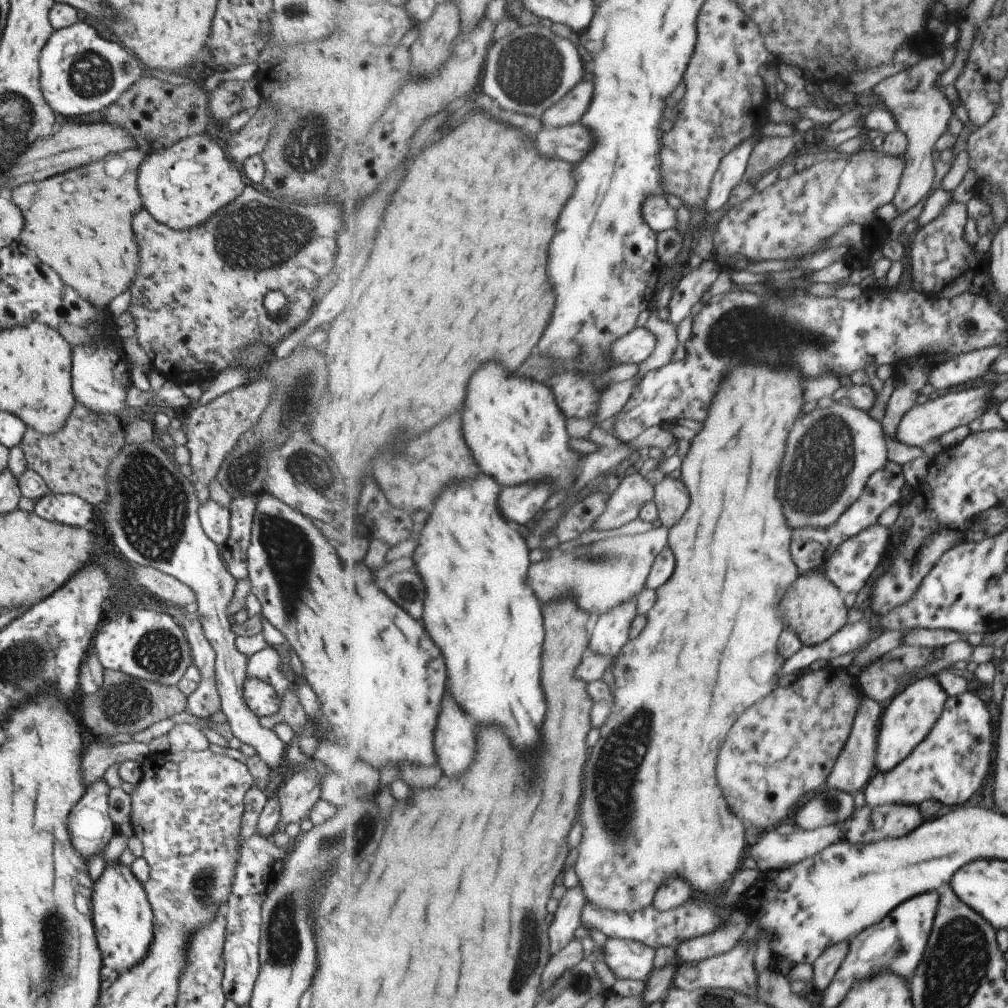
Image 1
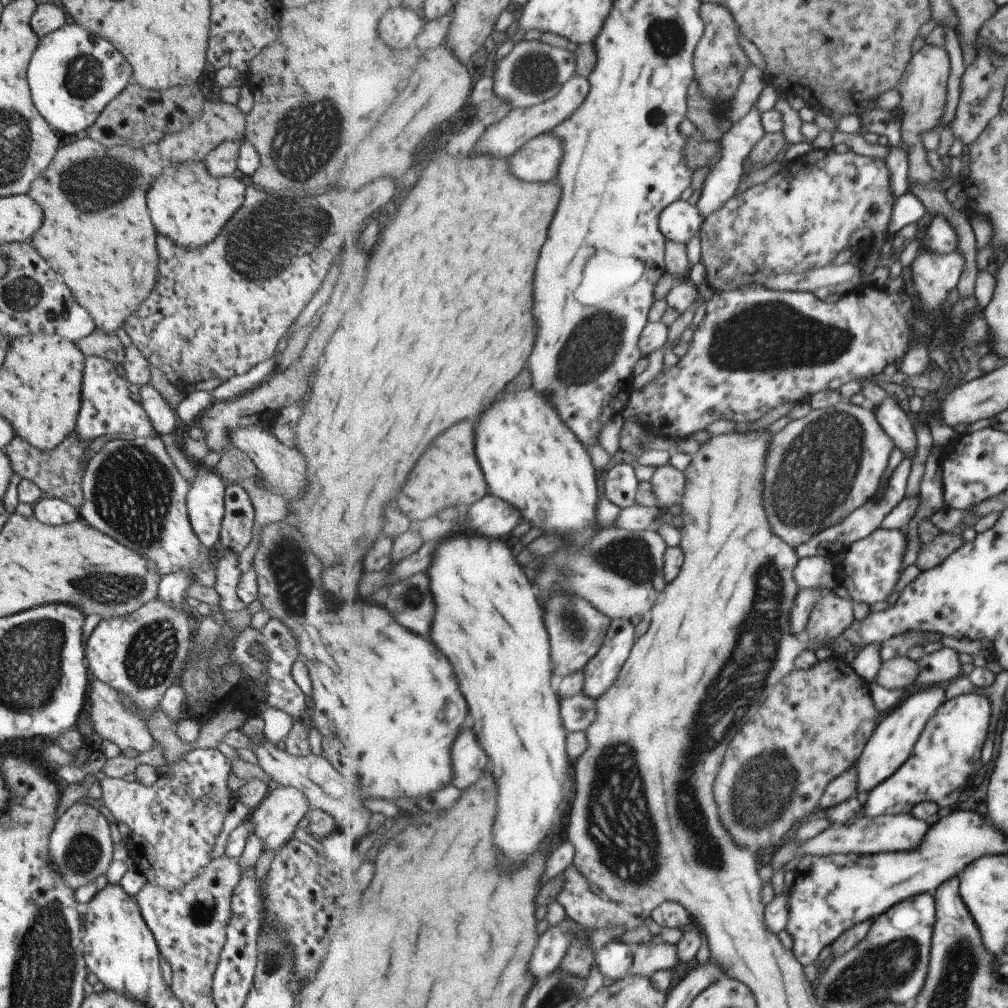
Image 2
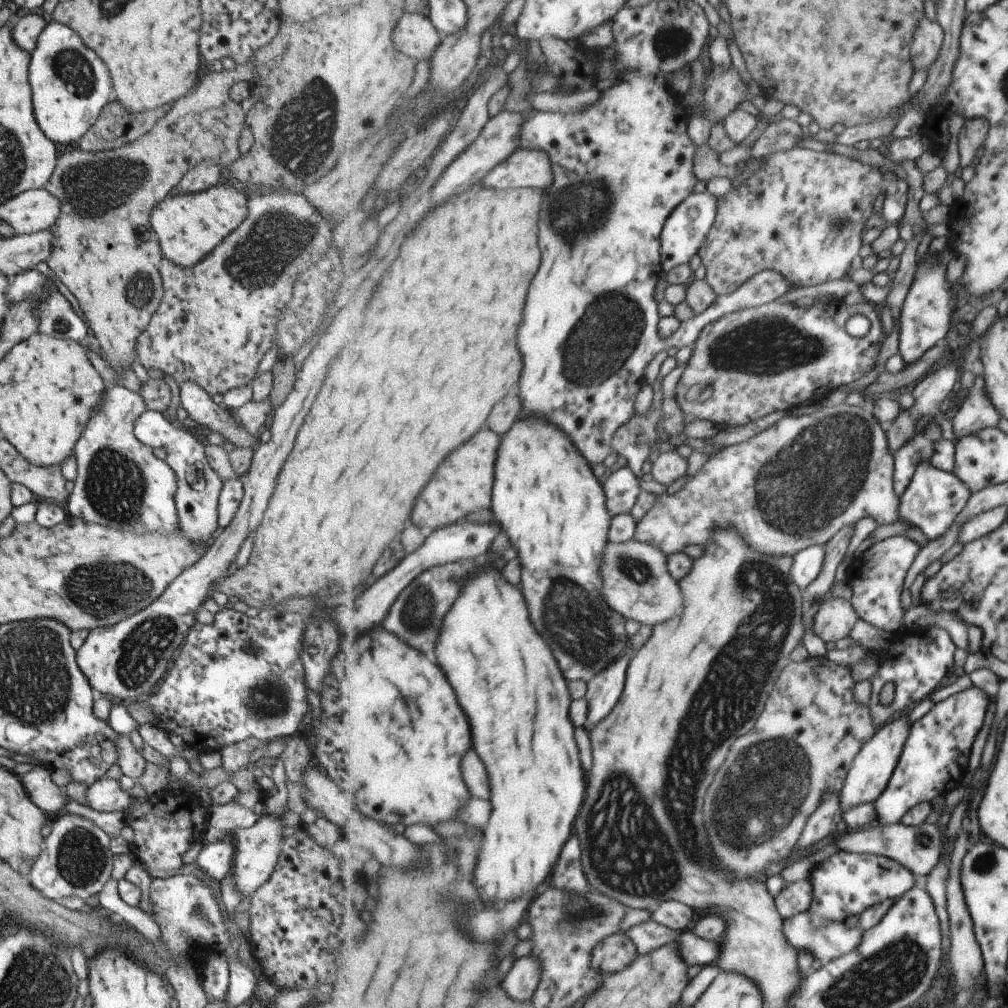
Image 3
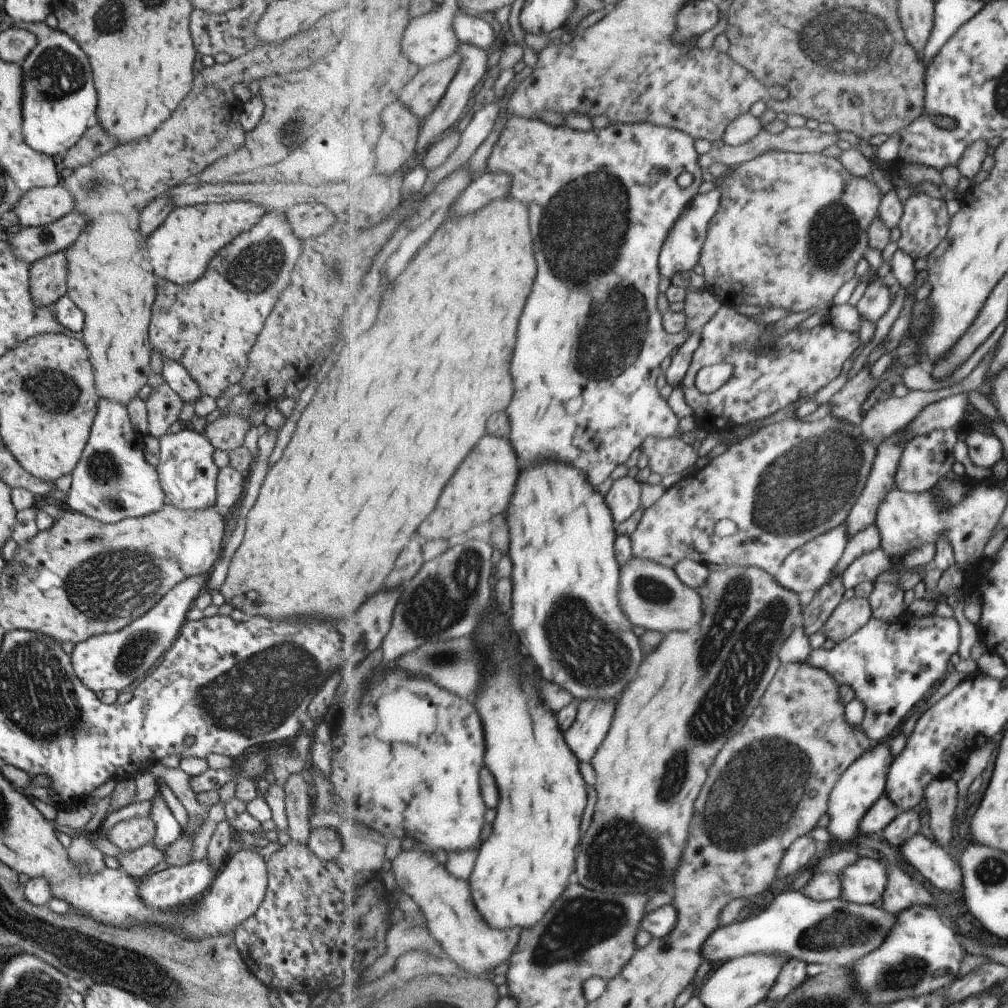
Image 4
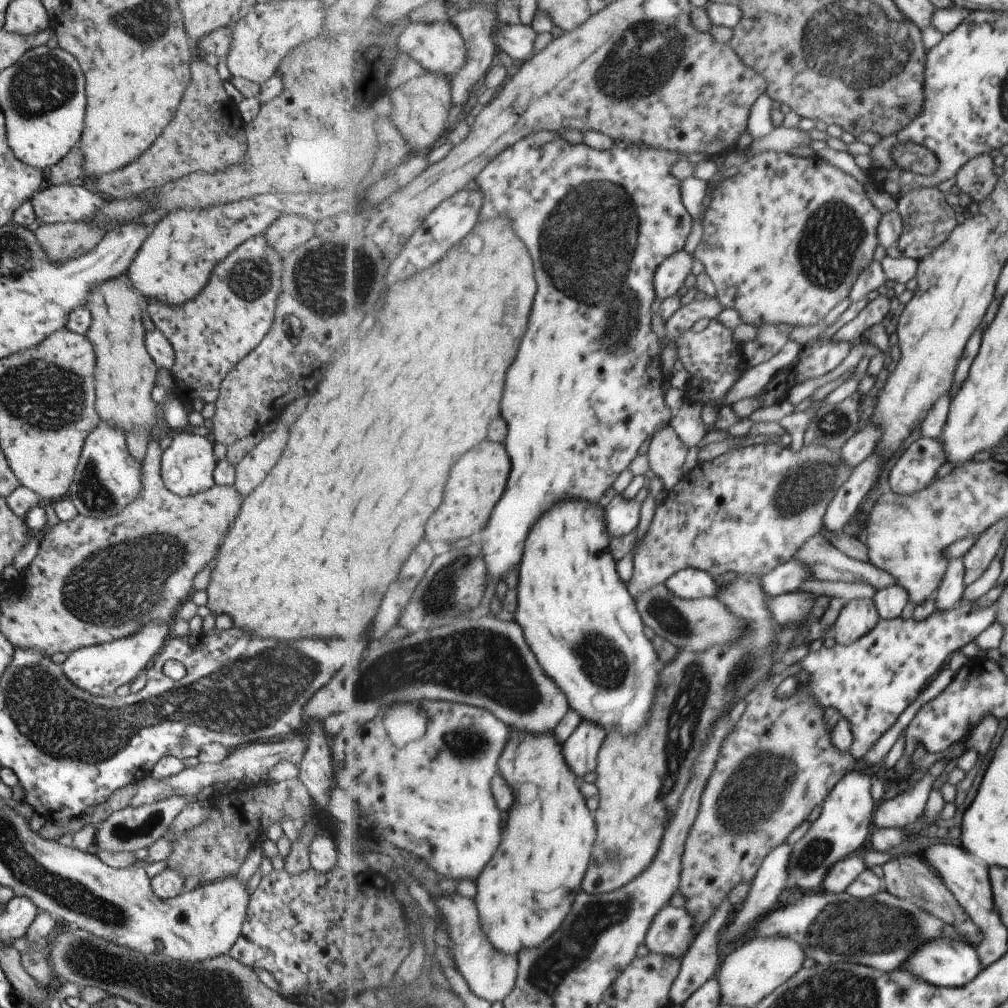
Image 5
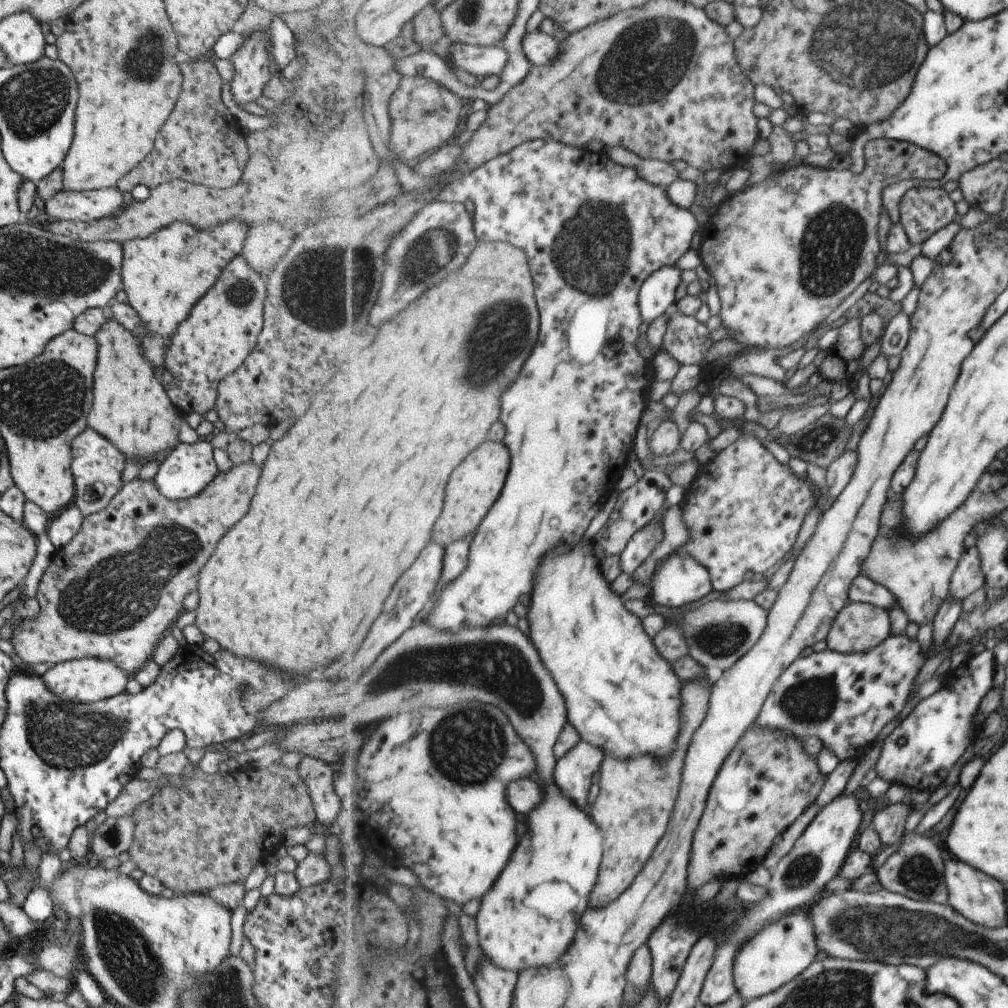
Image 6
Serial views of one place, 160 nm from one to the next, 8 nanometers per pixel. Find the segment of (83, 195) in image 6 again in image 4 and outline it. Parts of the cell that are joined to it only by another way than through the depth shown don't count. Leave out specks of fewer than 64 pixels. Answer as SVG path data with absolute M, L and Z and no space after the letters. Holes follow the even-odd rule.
M61 184L35 187L21 195L11 211L17 217L18 228L40 227L55 222L71 212L72 194Z

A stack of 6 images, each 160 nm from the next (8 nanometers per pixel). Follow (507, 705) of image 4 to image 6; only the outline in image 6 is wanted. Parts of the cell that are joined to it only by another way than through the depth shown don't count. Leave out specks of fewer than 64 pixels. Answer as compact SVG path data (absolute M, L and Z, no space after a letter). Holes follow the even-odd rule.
M543 784L543 802L527 818L529 830L497 884L480 902L476 918L484 956L504 970L521 974L531 966L549 966L573 942L579 918L595 888L605 836L591 814L563 796L557 784Z

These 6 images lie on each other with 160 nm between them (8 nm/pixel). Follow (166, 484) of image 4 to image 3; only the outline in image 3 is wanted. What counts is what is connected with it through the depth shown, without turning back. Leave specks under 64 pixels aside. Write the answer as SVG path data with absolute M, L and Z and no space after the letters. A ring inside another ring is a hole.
M144 411L137 420L133 420L133 435L143 445L163 448L166 451L165 464L173 470L175 493L173 502L177 512L178 528L185 532L185 538L191 544L209 545L218 533L217 504L221 491L221 478L209 466L205 446L196 440L188 429L172 426L159 412Z

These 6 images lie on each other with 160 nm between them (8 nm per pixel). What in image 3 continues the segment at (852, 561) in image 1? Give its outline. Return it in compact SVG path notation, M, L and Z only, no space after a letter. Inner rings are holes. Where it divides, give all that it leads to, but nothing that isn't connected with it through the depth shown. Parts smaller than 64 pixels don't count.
M895 536L877 542L875 546L856 556L849 572L849 584L852 587L852 602L856 606L860 619L883 631L895 631L901 625L907 625L905 612L907 608L901 604L903 588L905 588L905 576L911 564L920 556L921 546L908 537Z

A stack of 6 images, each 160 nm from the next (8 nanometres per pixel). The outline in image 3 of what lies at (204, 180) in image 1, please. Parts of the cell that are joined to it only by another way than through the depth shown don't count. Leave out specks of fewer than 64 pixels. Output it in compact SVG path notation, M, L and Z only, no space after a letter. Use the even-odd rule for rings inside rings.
M229 183L191 194L170 192L166 195L149 214L149 223L156 235L162 258L181 268L191 268L203 260L203 256L207 256L245 220L247 202L239 188L236 183Z

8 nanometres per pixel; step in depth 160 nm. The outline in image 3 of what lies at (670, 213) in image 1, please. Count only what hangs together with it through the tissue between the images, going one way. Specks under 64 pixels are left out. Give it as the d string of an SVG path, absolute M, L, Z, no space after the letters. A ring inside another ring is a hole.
M701 188L692 196L689 196L689 199L685 200L680 207L675 208L675 212L665 224L661 238L661 264L665 273L668 274L671 270L675 270L677 266L687 264L693 256L698 255L707 234L715 225L718 206L718 199L706 189Z

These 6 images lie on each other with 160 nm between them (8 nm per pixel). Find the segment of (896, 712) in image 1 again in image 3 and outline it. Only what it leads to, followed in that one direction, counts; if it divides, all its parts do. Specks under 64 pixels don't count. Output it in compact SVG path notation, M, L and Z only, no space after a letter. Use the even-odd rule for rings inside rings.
M906 715L899 716L895 721L880 727L876 736L873 736L873 739L864 746L853 767L849 770L849 775L845 778L843 789L839 794L843 813L851 810L851 808L857 808L861 804L875 803L879 800L881 794L887 790L887 784L895 773L899 758L903 754L903 746L909 738L911 725L909 720L906 719Z

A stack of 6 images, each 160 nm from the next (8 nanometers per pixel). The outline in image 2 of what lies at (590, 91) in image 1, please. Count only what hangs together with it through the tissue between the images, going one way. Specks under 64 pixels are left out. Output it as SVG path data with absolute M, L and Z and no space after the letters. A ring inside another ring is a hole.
M587 78L568 80L555 98L531 108L512 109L510 115L505 117L499 124L486 127L474 145L473 152L491 157L511 158L532 138L553 131L554 128L557 128L561 123L571 118L584 105L587 94L589 94L589 80Z

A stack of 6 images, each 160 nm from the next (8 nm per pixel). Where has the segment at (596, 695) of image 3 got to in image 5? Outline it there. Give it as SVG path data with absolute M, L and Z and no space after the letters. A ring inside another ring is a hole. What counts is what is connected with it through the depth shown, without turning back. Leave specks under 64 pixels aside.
M583 720L564 743L565 758L569 760L569 764L573 764L573 772L577 772L577 776L596 772L599 750L605 738L607 730L603 730L599 724L589 724L587 720Z

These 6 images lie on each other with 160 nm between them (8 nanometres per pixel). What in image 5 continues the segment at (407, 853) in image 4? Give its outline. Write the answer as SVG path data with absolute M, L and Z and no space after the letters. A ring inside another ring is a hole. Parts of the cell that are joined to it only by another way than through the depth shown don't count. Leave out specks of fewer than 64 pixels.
M457 893L453 896L432 896L432 898L437 908L441 910L443 926L449 930L449 936L453 940L453 952L455 952L458 972L467 980L476 996L485 998L491 1003L496 1001L504 1003L505 998L515 990L515 984L519 980L518 956L503 954L491 946L487 934L481 928L475 899L465 898Z

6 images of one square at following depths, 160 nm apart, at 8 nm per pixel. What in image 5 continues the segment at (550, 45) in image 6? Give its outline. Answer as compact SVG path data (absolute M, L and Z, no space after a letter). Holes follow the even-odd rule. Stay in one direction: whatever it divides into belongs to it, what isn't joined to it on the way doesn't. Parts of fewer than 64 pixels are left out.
M507 24L499 30L495 29L493 40L497 42L498 49L511 57L514 63L523 63L526 58L528 61L535 56L532 54L537 35L532 25Z

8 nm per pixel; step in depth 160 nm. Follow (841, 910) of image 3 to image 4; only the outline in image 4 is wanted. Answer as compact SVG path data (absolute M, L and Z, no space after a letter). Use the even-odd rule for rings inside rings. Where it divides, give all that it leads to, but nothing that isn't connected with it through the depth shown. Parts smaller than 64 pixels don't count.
M861 857L839 874L842 880L842 895L839 899L858 905L881 902L889 882L887 866L875 858Z

